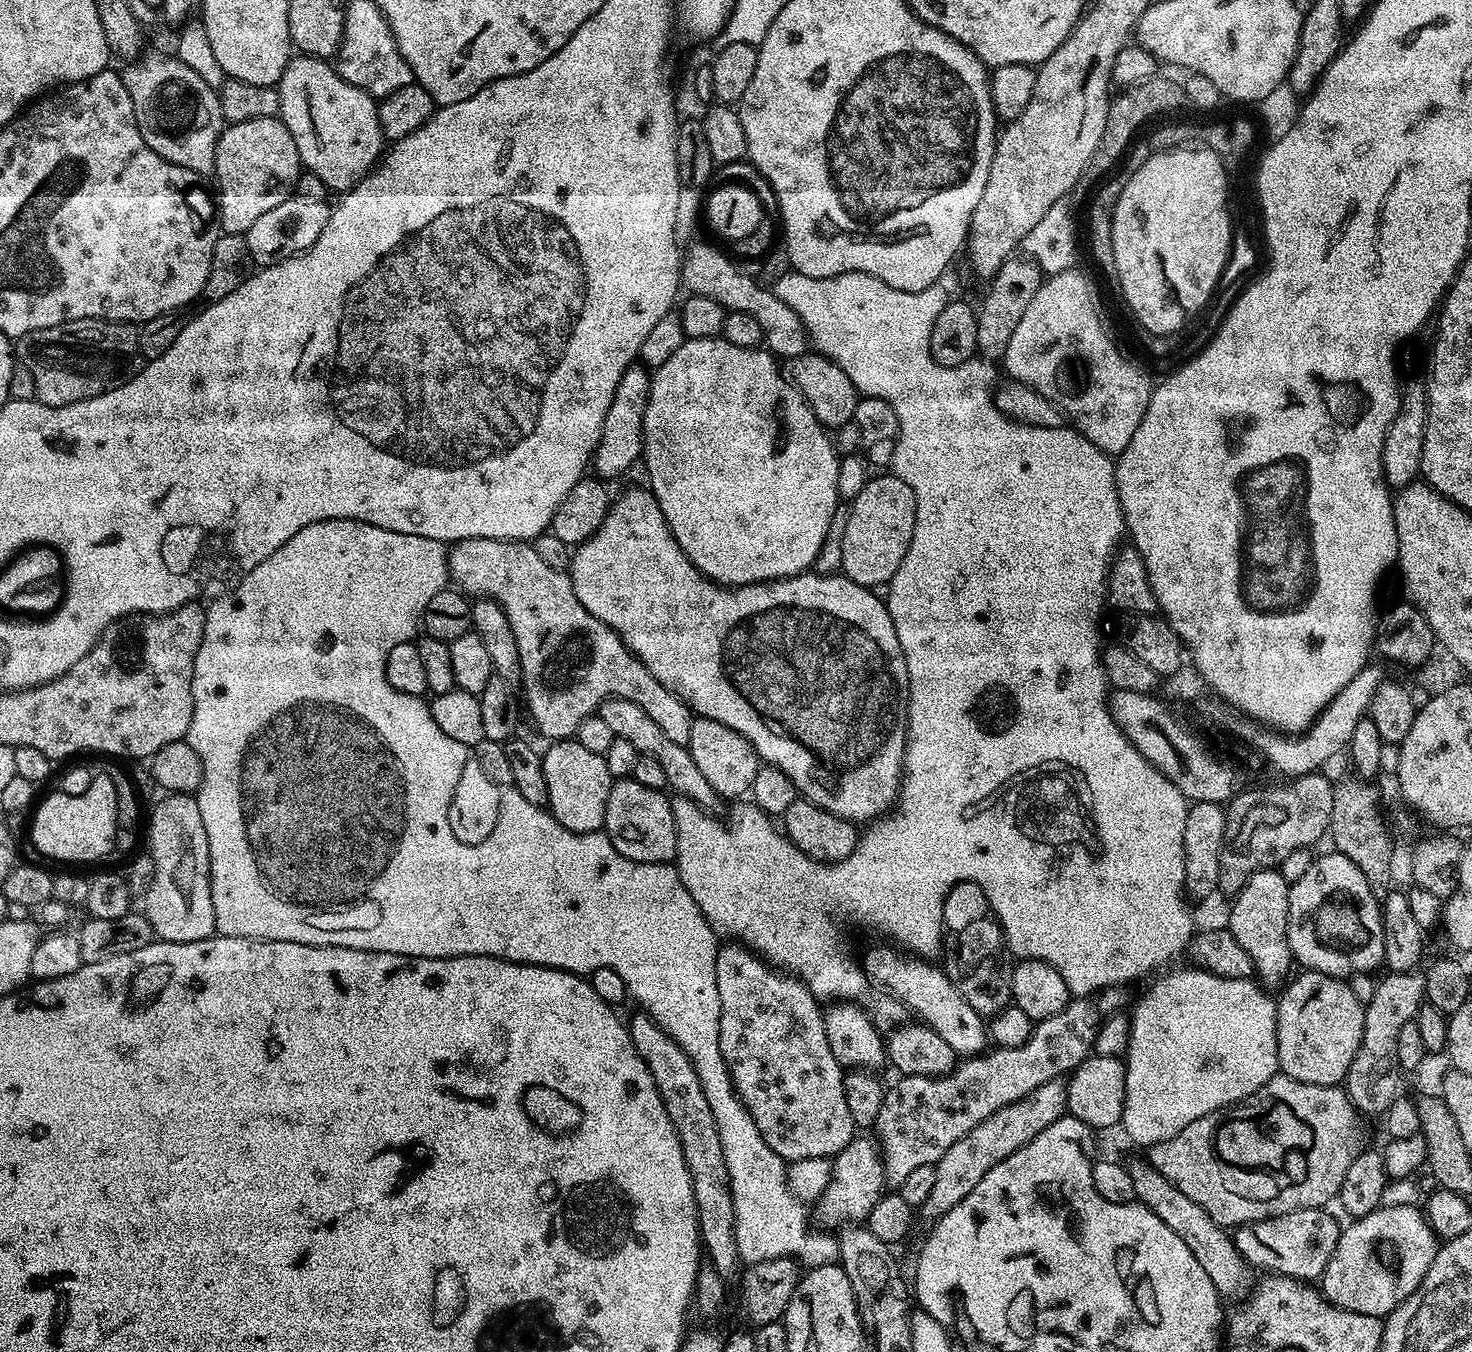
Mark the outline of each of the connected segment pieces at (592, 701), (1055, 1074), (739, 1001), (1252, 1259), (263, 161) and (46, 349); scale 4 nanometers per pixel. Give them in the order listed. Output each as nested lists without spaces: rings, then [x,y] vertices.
[[[470,538],[469,540],[455,541],[448,553],[448,574],[451,583],[469,597],[491,598],[502,606],[502,610],[510,622],[510,630],[514,630],[514,638],[518,638],[518,654],[520,655],[520,675],[518,680],[519,683],[524,683],[522,704],[526,709],[527,719],[528,716],[532,719],[533,726],[545,736],[545,741],[555,742],[575,737],[578,726],[587,716],[593,715],[605,700],[611,700],[613,696],[617,696],[642,706],[642,710],[646,710],[646,714],[650,714],[650,718],[654,718],[656,725],[662,729],[662,734],[668,735],[672,741],[685,746],[690,742],[690,726],[694,719],[692,709],[683,700],[679,700],[670,690],[666,690],[666,686],[662,686],[662,682],[658,682],[658,678],[654,678],[654,674],[650,674],[650,670],[646,670],[644,663],[625,646],[617,632],[610,630],[610,626],[606,626],[606,622],[594,618],[594,614],[590,614],[590,610],[586,610],[586,606],[582,606],[582,602],[578,602],[578,598],[574,594],[571,575],[559,568],[546,566],[546,562],[542,562],[542,558],[538,558],[536,549],[531,543],[519,540],[499,540],[498,538]]]
[[[1123,987],[1104,988],[1091,998],[1069,999],[1067,1006],[1058,1014],[1039,1021],[1033,1027],[1030,1038],[1017,1048],[998,1048],[985,1050],[979,1055],[961,1059],[947,1076],[900,1076],[897,1084],[884,1093],[882,1110],[878,1110],[878,1118],[874,1125],[874,1136],[878,1141],[880,1155],[884,1162],[884,1183],[889,1189],[896,1190],[907,1175],[917,1166],[936,1164],[958,1142],[958,1138],[966,1138],[978,1122],[986,1122],[990,1114],[1026,1098],[1030,1090],[1038,1090],[1038,1086],[1046,1086],[1046,1082],[1067,1077],[1088,1059],[1096,1043],[1096,1035],[1100,1025],[1113,1012],[1121,1011],[1129,1003]]]
[[[724,942],[717,947],[716,977],[720,995],[720,1033],[718,1034],[720,1053],[724,1059],[724,1065],[728,1068],[728,1073],[732,1075],[732,1085],[736,1088],[736,1095],[740,1097],[740,1101],[754,1118],[762,1138],[766,1138],[766,1146],[770,1146],[770,1150],[774,1150],[774,1154],[778,1154],[786,1162],[802,1158],[836,1157],[852,1141],[854,1125],[850,1118],[850,1106],[846,1106],[845,1069],[841,1068],[840,1063],[834,1058],[833,1052],[830,1051],[830,1042],[826,1042],[821,1001],[808,989],[808,985],[803,980],[783,970],[777,970],[773,965],[761,959],[751,948],[739,942]]]
[[[1307,1208],[1306,1210],[1291,1211],[1289,1214],[1272,1216],[1270,1219],[1256,1221],[1253,1225],[1241,1225],[1232,1234],[1233,1240],[1240,1255],[1251,1267],[1264,1268],[1263,1271],[1281,1276],[1290,1276],[1306,1282],[1319,1279],[1338,1244],[1342,1228],[1337,1220],[1327,1213],[1327,1209]]]
[[[254,118],[250,122],[228,124],[216,141],[216,171],[214,181],[220,187],[218,192],[218,219],[221,229],[228,234],[246,234],[266,210],[274,210],[274,206],[282,206],[296,190],[302,165],[298,146],[294,146],[294,138],[290,138],[290,130],[286,130],[284,121],[270,118]]]
[[[71,320],[27,332],[15,341],[14,356],[19,367],[34,374],[36,399],[51,408],[106,394],[136,375],[142,364],[137,329],[114,320]]]

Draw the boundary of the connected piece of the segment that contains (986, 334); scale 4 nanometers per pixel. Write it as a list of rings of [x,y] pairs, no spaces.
[[[1010,258],[991,277],[988,293],[984,301],[978,304],[977,318],[977,353],[987,361],[1001,361],[1010,342],[1010,335],[1022,322],[1022,314],[1026,314],[1026,306],[1030,306],[1030,298],[1038,294],[1042,283],[1042,273],[1033,260],[1027,258]]]

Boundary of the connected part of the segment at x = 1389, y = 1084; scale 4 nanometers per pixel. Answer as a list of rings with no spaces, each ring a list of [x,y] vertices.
[[[1398,972],[1385,977],[1384,981],[1377,983],[1373,997],[1364,1004],[1362,1042],[1358,1046],[1358,1054],[1354,1054],[1354,1062],[1350,1062],[1346,1077],[1348,1097],[1360,1114],[1383,1114],[1401,1091],[1402,1069],[1398,1062],[1398,1033],[1402,1026],[1415,1021],[1420,1005],[1425,1003],[1423,975]]]

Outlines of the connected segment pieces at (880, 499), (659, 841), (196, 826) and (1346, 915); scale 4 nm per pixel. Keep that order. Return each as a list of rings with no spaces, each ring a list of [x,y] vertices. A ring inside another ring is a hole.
[[[894,474],[873,475],[866,486],[847,505],[848,521],[840,540],[840,564],[843,575],[858,586],[873,590],[887,585],[894,578],[910,542],[916,525],[916,495],[902,478]]]
[[[620,778],[613,783],[610,798],[606,798],[606,818],[603,831],[608,833],[610,842],[618,854],[634,862],[647,864],[667,864],[676,858],[676,823],[672,813],[672,800],[664,797],[665,793],[658,788],[642,786],[642,782],[631,778]]]
[[[173,792],[161,797],[152,808],[152,817],[149,820],[147,817],[146,820],[147,851],[154,858],[154,878],[148,881],[143,893],[142,911],[147,916],[153,933],[161,941],[190,946],[194,942],[217,935],[210,878],[210,846],[206,842],[206,826],[202,826],[202,810],[198,810],[195,795]]]
[[[1328,850],[1325,856],[1317,855],[1310,870],[1306,870],[1302,878],[1291,881],[1288,890],[1288,945],[1292,959],[1301,969],[1327,976],[1349,978],[1359,972],[1375,973],[1375,968],[1384,964],[1383,917],[1377,893],[1372,891],[1370,882],[1366,882],[1366,874],[1362,874],[1350,858],[1335,850]]]

